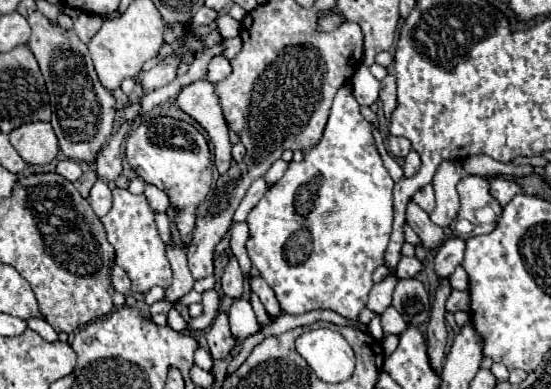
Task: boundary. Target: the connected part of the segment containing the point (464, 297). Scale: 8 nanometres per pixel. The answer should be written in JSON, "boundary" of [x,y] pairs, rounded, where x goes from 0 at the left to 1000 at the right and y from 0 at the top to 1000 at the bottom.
{"boundary":[[[822,746],[822,756],[815,761],[811,771],[811,802],[829,802],[829,797],[851,797],[851,756],[848,751],[833,751],[833,746]]]}

